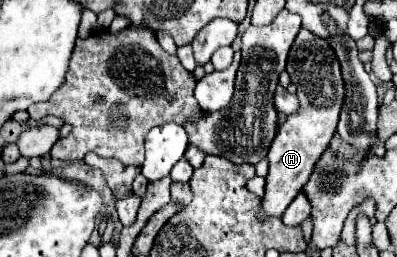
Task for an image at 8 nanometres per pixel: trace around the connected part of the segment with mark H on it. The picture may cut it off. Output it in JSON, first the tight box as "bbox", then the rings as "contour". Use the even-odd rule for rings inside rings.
{"bbox":[258,28,344,220],"contour":[[[302,28],[300,36],[296,36],[296,44],[292,44],[292,52],[288,54],[286,70],[298,88],[296,94],[300,98],[300,110],[288,116],[284,124],[280,124],[278,134],[270,146],[270,170],[266,176],[266,194],[258,212],[260,220],[282,216],[290,202],[296,198],[296,194],[302,190],[302,186],[310,178],[310,172],[314,170],[316,160],[328,148],[336,132],[338,114],[344,102],[344,82],[340,74],[340,64],[336,60],[334,50],[324,38],[318,38],[316,34]]]}

